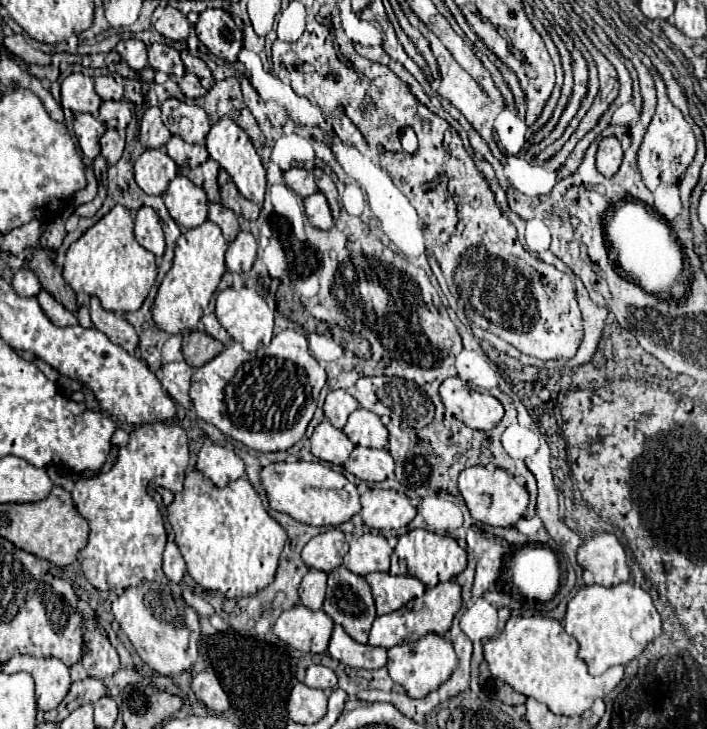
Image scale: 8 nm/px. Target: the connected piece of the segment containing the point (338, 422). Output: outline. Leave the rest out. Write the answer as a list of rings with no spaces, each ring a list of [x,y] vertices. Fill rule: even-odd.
[[[337,389],[337,391],[331,391],[325,399],[325,405],[323,405],[323,411],[325,411],[325,417],[329,419],[329,423],[337,429],[343,429],[343,425],[347,423],[347,417],[359,407],[359,401],[349,395],[345,389]]]

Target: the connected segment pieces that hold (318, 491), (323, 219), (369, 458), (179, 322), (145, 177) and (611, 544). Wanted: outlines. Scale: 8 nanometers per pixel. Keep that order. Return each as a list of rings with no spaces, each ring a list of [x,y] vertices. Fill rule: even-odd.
[[[279,461],[279,463],[265,465],[259,475],[261,475],[261,483],[265,487],[271,509],[287,513],[295,521],[301,521],[307,525],[317,525],[317,527],[323,527],[323,525],[337,527],[361,511],[359,491],[355,487],[355,483],[351,483],[343,473],[333,471],[325,463]]]
[[[319,191],[305,197],[305,213],[307,213],[307,219],[311,221],[311,225],[315,225],[319,229],[329,229],[333,225],[333,217],[331,217],[327,199]]]
[[[355,447],[343,467],[353,473],[357,479],[369,483],[381,483],[383,479],[392,476],[395,469],[393,457],[385,449],[367,449]]]
[[[205,221],[203,225],[189,229],[187,233],[183,233],[177,239],[173,267],[165,275],[163,283],[159,285],[159,291],[155,295],[153,309],[151,309],[153,321],[161,331],[179,335],[179,333],[197,329],[197,325],[203,317],[203,311],[209,305],[209,301],[221,281],[221,275],[225,273],[223,255],[225,255],[227,247],[229,247],[229,243],[223,239],[221,229],[211,221]]]
[[[145,149],[135,161],[135,181],[147,195],[163,195],[175,175],[177,165],[165,149]]]
[[[599,533],[593,539],[585,541],[577,553],[577,561],[583,569],[591,571],[595,577],[595,583],[603,585],[603,587],[615,587],[617,583],[625,583],[631,579],[629,567],[627,567],[627,557],[625,557],[625,549],[623,545],[617,541],[617,537],[613,533]]]

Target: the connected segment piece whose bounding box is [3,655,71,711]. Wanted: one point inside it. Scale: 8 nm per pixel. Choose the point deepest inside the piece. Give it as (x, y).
(51, 677)

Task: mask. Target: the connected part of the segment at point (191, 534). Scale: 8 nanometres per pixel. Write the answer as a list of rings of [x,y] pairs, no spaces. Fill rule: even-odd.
[[[191,471],[185,477],[181,497],[173,499],[173,503],[167,507],[167,517],[175,531],[175,543],[181,549],[181,555],[187,563],[187,573],[201,587],[211,591],[221,591],[225,597],[239,599],[245,595],[255,595],[273,581],[279,555],[285,545],[285,529],[273,517],[269,517],[249,479],[243,477],[219,489],[199,471]]]

